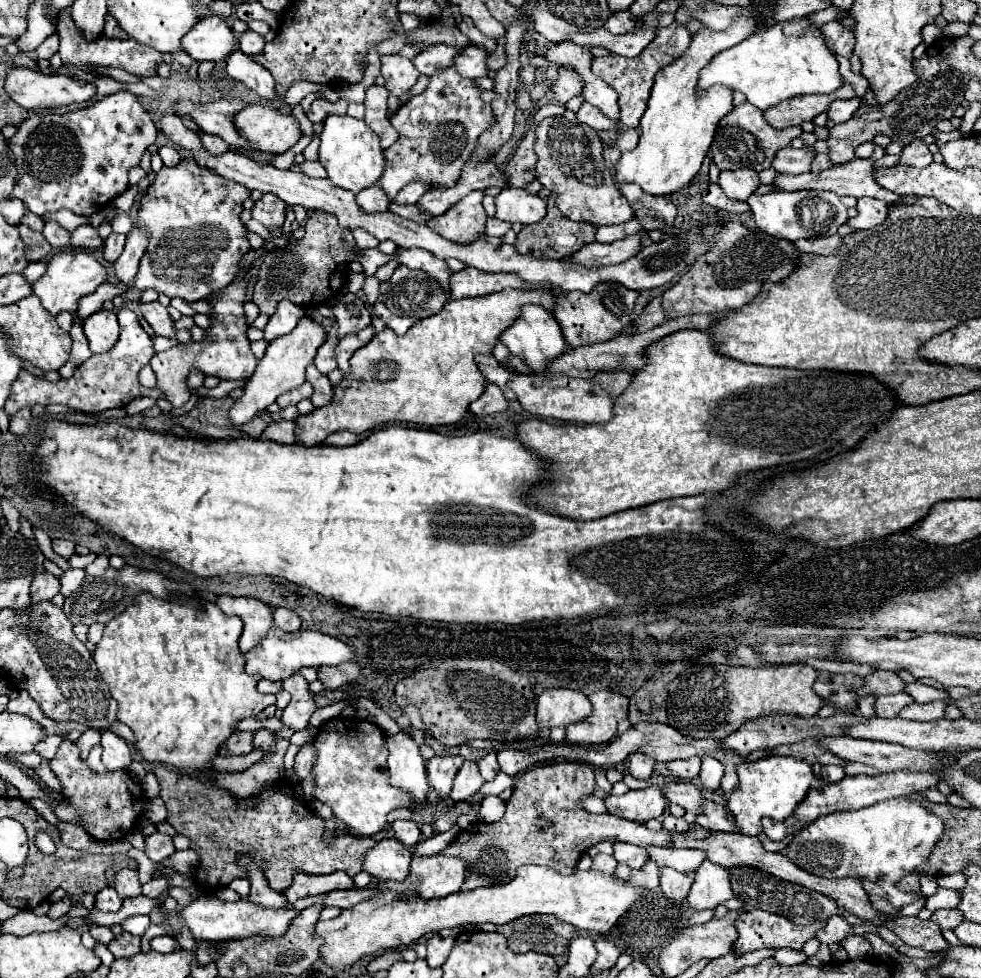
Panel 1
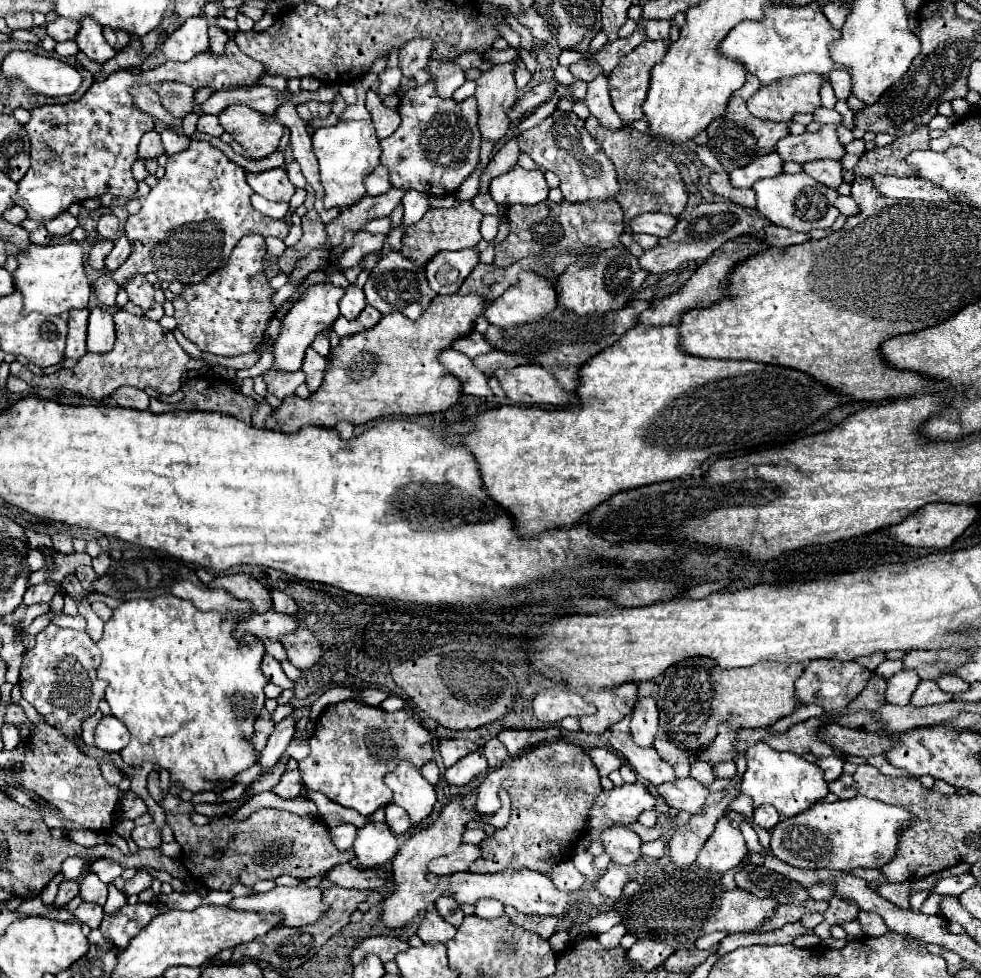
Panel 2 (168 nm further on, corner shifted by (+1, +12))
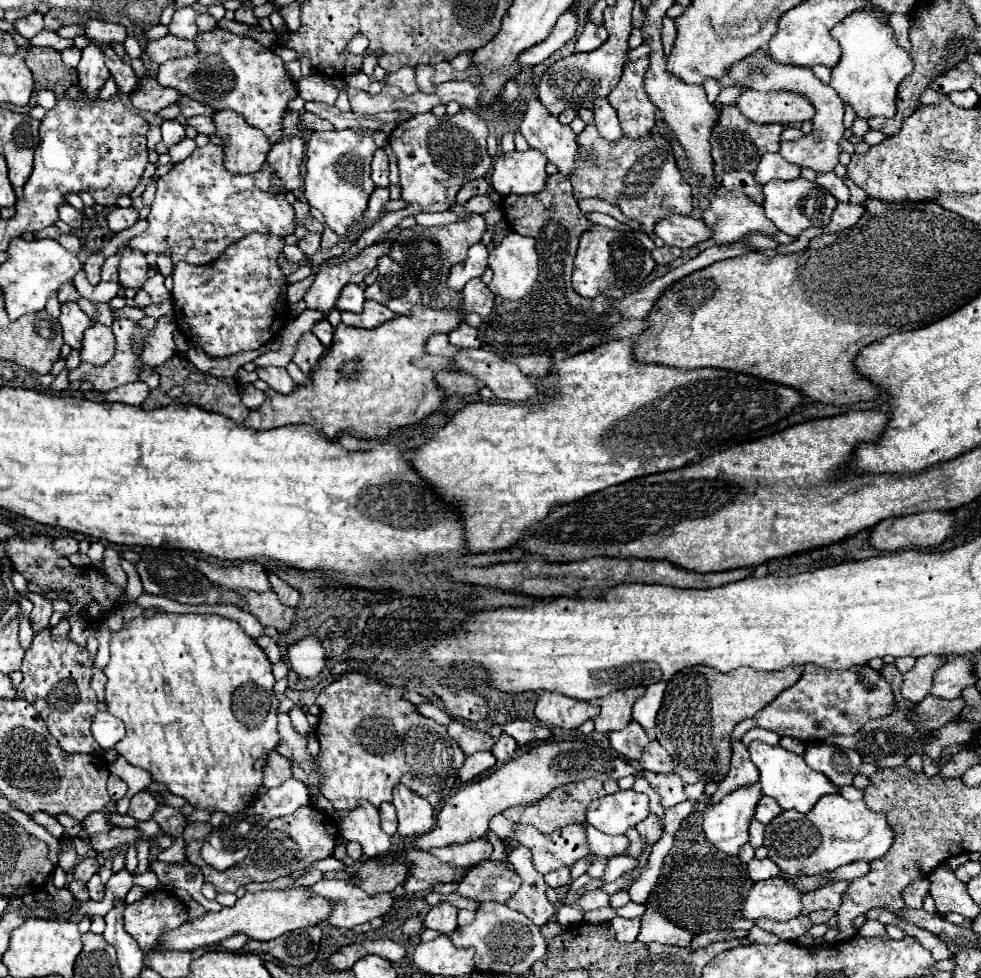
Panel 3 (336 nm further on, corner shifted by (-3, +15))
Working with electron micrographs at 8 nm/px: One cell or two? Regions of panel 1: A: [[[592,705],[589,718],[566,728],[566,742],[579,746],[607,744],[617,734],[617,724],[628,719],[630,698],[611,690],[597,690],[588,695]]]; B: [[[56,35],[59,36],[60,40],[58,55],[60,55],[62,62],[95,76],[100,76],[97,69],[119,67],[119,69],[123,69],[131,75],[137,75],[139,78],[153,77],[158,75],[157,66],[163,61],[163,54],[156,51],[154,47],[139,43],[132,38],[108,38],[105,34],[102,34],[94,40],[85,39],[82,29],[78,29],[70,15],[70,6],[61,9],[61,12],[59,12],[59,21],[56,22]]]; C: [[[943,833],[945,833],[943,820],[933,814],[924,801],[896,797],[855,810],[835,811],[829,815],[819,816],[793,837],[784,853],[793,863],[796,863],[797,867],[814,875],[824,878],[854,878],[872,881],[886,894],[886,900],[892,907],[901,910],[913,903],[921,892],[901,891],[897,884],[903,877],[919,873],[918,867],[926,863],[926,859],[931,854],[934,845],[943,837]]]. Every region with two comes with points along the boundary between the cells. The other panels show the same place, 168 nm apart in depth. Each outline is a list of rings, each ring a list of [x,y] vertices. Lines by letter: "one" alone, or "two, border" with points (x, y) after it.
A: one
B: one
C: one

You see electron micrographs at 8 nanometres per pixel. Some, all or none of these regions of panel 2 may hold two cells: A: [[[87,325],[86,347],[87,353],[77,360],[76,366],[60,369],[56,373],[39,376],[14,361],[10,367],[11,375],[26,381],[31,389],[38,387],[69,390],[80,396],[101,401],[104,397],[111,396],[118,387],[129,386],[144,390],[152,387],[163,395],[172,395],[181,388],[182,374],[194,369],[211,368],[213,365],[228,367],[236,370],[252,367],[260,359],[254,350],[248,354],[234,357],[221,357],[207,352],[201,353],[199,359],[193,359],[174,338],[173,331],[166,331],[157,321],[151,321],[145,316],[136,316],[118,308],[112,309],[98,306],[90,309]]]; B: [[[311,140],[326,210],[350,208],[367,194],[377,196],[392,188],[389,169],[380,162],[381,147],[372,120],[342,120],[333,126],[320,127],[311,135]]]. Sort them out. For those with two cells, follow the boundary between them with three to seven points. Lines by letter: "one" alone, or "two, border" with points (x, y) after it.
A: two, border (113, 311), (112, 319), (115, 332), (113, 346), (110, 350), (103, 353), (87, 352)
B: two, border (380, 164), (364, 179), (364, 187), (367, 193)

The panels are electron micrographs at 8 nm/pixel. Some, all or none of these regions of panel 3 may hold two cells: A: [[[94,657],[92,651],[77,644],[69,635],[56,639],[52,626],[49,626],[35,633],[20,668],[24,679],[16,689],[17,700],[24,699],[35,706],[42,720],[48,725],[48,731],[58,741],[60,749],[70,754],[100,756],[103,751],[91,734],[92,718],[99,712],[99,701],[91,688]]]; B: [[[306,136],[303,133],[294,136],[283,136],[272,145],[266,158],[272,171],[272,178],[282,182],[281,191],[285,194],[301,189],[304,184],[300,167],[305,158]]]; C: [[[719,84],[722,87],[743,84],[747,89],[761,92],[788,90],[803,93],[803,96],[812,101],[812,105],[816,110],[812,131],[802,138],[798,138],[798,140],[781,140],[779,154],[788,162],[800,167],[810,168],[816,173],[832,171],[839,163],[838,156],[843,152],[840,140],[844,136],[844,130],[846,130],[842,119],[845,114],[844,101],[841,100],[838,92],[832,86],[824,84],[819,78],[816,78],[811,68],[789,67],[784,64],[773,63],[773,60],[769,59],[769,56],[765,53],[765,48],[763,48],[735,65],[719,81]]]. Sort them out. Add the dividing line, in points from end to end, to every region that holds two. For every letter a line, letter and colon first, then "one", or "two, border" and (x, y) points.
A: one
B: one
C: one

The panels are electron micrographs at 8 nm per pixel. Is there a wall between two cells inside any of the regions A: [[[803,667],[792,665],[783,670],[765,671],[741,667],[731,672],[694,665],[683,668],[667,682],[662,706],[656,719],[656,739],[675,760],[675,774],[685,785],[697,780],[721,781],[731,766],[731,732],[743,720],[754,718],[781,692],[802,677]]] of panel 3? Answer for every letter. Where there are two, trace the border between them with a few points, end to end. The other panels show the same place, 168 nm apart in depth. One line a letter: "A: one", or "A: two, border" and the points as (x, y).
A: one

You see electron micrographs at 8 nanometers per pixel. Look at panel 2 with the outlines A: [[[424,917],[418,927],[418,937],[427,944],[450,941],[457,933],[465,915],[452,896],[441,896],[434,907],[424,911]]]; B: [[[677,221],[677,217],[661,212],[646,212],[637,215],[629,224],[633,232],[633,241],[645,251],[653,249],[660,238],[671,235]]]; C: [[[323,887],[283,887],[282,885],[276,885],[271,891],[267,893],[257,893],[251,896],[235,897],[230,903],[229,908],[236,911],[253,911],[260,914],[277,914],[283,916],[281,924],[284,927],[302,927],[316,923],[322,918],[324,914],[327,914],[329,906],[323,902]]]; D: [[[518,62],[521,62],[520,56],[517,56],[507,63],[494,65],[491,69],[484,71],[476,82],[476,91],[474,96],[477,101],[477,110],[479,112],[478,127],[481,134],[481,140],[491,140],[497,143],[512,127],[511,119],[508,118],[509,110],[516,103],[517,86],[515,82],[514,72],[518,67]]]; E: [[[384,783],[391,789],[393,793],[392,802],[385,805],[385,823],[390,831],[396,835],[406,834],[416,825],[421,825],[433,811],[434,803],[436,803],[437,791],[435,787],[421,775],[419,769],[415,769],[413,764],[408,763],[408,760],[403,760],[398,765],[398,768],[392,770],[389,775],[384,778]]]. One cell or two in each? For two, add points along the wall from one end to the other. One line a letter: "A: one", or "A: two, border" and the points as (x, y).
A: two, border (434, 906), (439, 914), (456, 928)
B: two, border (633, 233), (645, 232), (654, 234), (659, 238)
C: one
D: one
E: two, border (392, 802), (403, 808), (407, 813), (408, 821), (413, 827)

